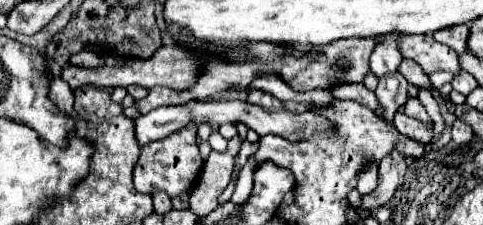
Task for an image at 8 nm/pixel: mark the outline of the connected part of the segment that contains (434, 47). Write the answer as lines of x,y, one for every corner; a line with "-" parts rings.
433,35
425,37
403,37
399,41
399,49
403,57
417,61
427,75
435,71
449,71
453,75
461,73
459,55
453,53
447,45
441,45
433,39

